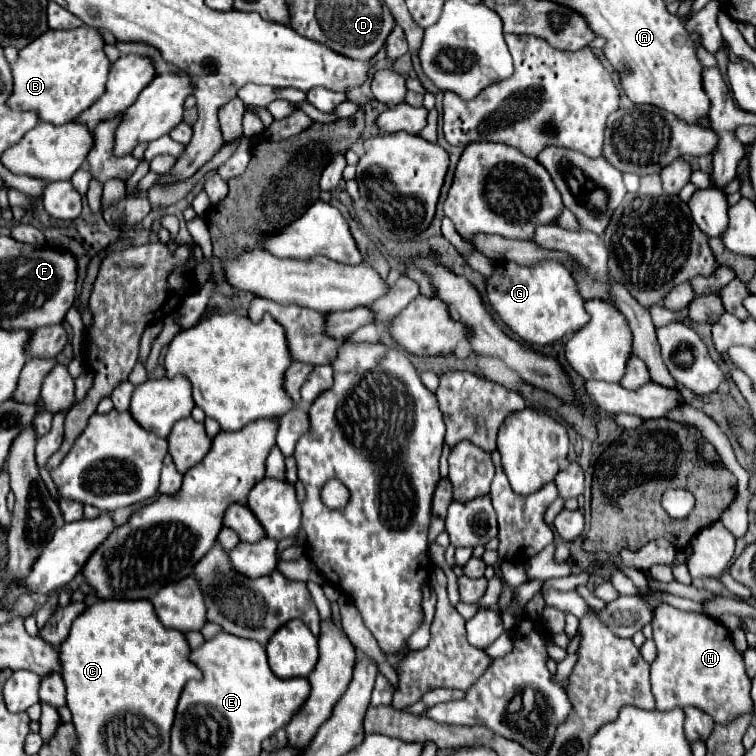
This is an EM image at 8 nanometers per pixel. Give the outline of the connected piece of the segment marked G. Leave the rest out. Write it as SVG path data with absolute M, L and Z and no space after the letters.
M497 262L495 274L487 278L487 300L501 320L529 344L543 346L557 342L589 322L585 298L581 298L573 274L561 262L539 262L533 266Z

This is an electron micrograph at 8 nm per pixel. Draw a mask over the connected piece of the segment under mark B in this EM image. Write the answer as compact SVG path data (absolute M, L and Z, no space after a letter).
M79 26L73 30L47 30L43 36L39 36L29 46L25 46L19 52L19 60L11 64L13 82L15 82L13 96L9 100L11 108L35 110L39 114L39 120L51 122L57 126L71 122L75 116L79 116L83 110L87 110L91 104L95 104L105 92L111 62L103 48L105 48L105 40L97 28Z

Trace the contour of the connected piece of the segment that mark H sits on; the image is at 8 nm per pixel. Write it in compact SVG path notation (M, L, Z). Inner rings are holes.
M661 602L661 604L657 604L657 606L653 608L653 622L651 622L651 626L653 626L653 642L655 642L655 646L657 646L657 658L651 662L651 690L653 690L653 696L655 696L655 706L657 706L657 710L665 712L665 710L673 710L673 708L677 708L677 706L681 706L681 708L695 706L695 708L703 710L705 714L709 714L717 724L729 724L729 722L733 722L735 718L743 716L745 712L747 712L747 714L753 714L753 700L751 700L751 694L749 694L749 690L751 690L751 678L747 676L747 670L745 670L745 662L743 662L741 652L739 652L739 650L735 648L735 644L733 644L731 632L729 632L719 620L715 620L715 618L711 618L711 616L705 616L705 614L699 614L699 612L683 612L683 610L677 610L677 608L673 608L673 606Z

